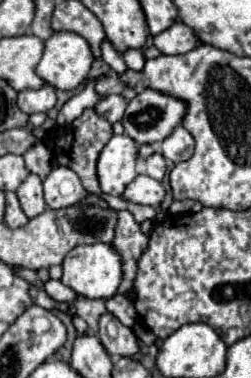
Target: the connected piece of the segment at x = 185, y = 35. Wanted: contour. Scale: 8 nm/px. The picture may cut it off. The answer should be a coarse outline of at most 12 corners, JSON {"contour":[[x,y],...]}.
{"contour":[[183,22],[153,36],[161,54],[187,54],[199,46]]}

